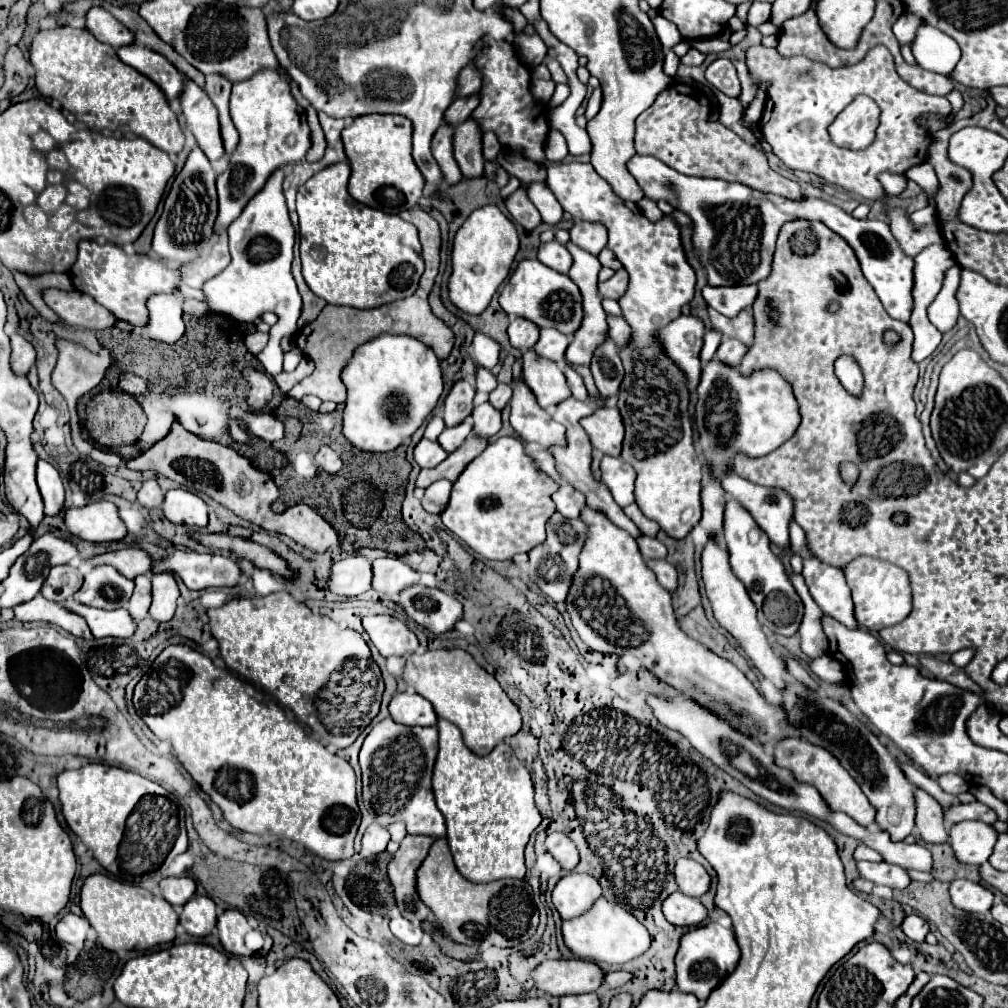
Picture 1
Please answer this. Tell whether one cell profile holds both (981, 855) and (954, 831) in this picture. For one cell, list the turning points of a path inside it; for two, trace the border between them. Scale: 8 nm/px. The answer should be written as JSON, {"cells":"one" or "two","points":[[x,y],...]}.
{"cells":"one","points":[[971,837]]}

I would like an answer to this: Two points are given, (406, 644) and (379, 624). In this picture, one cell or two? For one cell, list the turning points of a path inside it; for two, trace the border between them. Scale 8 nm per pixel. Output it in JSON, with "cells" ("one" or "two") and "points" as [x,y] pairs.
{"cells":"one","points":[[389,637]]}

